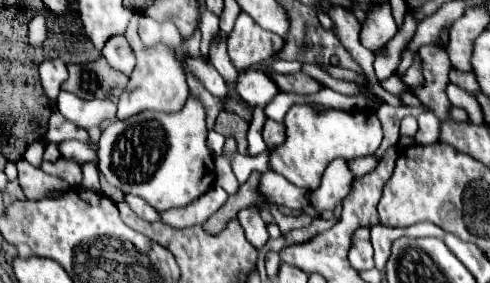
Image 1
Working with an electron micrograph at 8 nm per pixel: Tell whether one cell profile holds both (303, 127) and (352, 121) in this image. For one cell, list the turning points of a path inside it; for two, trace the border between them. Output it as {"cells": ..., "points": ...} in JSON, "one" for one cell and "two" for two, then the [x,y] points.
{"cells":"one","points":[[312,133]]}

